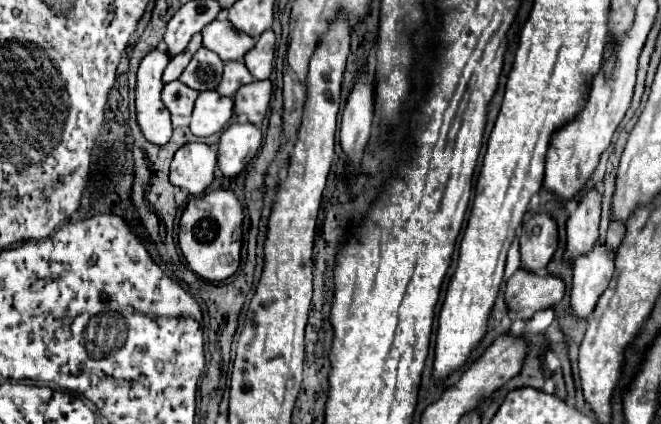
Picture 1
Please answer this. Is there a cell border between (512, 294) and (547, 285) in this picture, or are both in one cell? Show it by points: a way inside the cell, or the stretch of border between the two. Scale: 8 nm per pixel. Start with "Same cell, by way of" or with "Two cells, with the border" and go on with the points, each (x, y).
Same cell, by way of (520, 278)

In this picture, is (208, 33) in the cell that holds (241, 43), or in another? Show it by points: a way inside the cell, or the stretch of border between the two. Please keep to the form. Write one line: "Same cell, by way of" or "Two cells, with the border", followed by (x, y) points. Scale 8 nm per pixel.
Same cell, by way of (224, 39)

